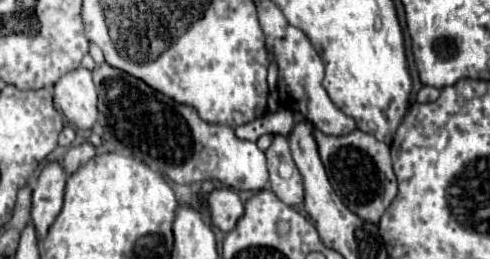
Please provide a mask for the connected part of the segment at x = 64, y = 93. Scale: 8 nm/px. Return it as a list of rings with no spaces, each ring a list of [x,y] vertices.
[[[76,68],[54,84],[54,106],[80,130],[94,126],[98,118],[96,104],[98,92],[92,80],[92,70],[88,68]]]

